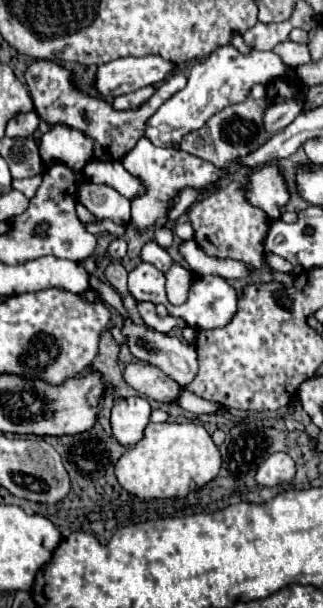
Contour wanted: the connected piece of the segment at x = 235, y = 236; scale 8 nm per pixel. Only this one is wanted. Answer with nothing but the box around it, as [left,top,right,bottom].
[189,182,269,268]

